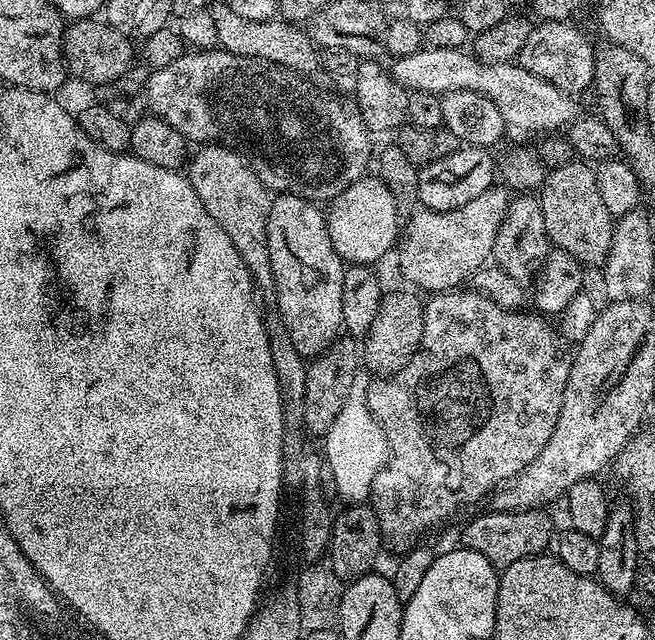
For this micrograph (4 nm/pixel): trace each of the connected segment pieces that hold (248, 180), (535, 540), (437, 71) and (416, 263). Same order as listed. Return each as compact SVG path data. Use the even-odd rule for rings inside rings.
M208 142L191 157L186 168L186 176L192 189L198 194L202 206L226 230L230 242L244 259L248 272L252 275L255 291L258 293L258 304L262 309L264 329L268 335L270 346L270 362L274 366L274 374L278 378L278 390L282 398L284 419L289 425L299 425L303 418L303 403L306 399L306 358L298 354L294 342L290 342L290 334L286 334L286 326L280 321L278 296L274 286L274 274L270 270L270 254L266 242L266 218L270 203L269 189L256 177L251 164L239 151L220 142Z
M522 508L519 512L497 512L487 510L481 516L476 516L464 528L459 543L465 548L482 554L497 570L509 568L527 556L538 556L545 551L544 548L553 543L554 527L547 511L537 508Z
M421 47L419 52L409 56L397 56L391 61L390 75L401 84L402 87L415 90L417 92L430 92L433 94L443 94L454 90L470 90L471 92L481 92L494 106L498 106L498 114L502 114L505 125L509 129L517 128L520 132L540 132L539 134L552 134L557 130L565 129L572 121L576 120L578 111L571 95L558 86L530 74L530 70L520 67L519 63L485 63L471 51L464 48L454 50L442 50L441 48Z
M499 187L488 188L478 194L478 198L470 198L470 202L454 210L416 210L407 217L405 224L408 225L405 228L403 225L402 235L398 240L398 252L400 248L400 272L413 284L413 289L421 288L416 290L424 294L456 290L463 285L460 283L464 279L465 283L469 277L485 267L492 254L496 227L510 200L509 193Z

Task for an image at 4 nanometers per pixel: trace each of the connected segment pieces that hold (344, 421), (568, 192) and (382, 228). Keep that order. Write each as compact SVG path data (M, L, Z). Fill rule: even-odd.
M356 378L350 386L342 410L339 410L328 432L322 437L322 443L323 463L330 470L330 474L334 474L336 496L348 500L344 502L367 501L372 495L374 478L387 464L390 453L386 434L368 405L368 384L362 382L362 379Z
M571 162L553 167L538 189L538 199L547 239L555 247L569 252L581 265L600 266L608 257L614 217L606 210L606 202L602 202L595 171L587 166L584 162Z
M379 178L368 179L358 179L338 193L331 201L332 209L326 212L330 242L348 264L375 265L375 260L382 259L391 248L393 251L398 240L398 217L390 190Z

